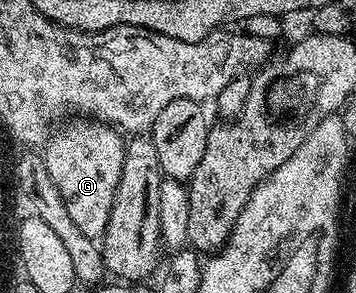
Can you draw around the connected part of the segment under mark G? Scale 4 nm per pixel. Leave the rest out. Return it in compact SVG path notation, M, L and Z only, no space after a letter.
M75 118L68 124L67 136L52 135L45 145L48 172L78 229L99 238L104 235L113 210L126 143L119 129L94 118Z

